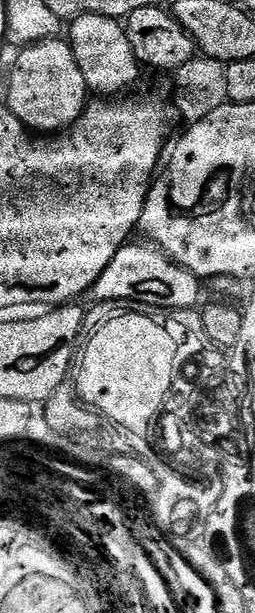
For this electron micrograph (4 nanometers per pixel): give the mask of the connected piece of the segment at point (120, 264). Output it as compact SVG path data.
M129 241L118 253L114 253L114 261L106 265L102 277L92 286L91 298L101 299L111 305L128 305L143 303L145 308L161 311L191 312L200 299L201 280L184 267L172 262L169 255L148 241Z

